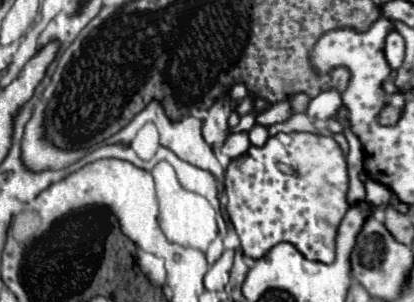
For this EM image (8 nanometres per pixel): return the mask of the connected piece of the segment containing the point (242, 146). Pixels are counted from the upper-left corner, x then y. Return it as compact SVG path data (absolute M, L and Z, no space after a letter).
M239 132L239 134L231 134L229 138L227 138L227 142L223 144L223 148L221 148L221 152L223 154L227 154L229 158L239 158L239 156L243 156L247 150L249 150L249 138L247 138L247 134L245 132Z

